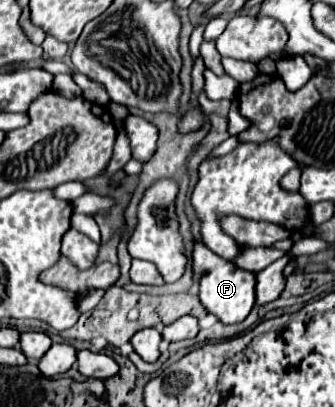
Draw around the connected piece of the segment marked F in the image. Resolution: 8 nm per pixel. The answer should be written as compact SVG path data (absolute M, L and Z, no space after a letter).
M197 242L193 250L193 270L199 282L199 298L207 312L215 314L223 324L243 322L255 304L255 274L237 270L229 260L217 258L205 244Z

